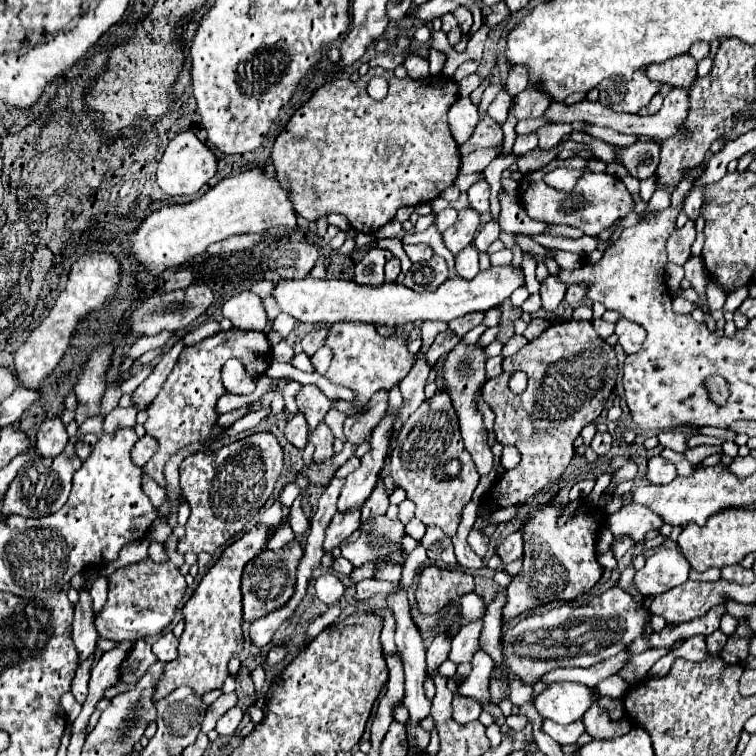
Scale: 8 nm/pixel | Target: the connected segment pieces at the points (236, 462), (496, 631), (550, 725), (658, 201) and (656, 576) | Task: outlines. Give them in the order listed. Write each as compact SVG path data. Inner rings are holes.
M254 433L228 443L218 451L196 453L180 465L182 495L190 503L186 535L178 541L178 553L214 553L234 539L244 525L264 507L282 471L282 447L272 433Z
M498 593L496 599L490 603L484 615L484 629L480 637L480 647L494 659L494 663L500 667L502 663L502 647L500 647L500 635L502 635L502 609L506 605L506 595Z
M542 721L542 731L560 745L574 745L578 741L578 737L584 733L584 725L582 725L582 721L574 721L570 725L558 725L554 721Z
M660 189L658 191L654 191L654 195L652 195L652 199L648 201L648 205L646 205L646 209L642 211L642 215L646 215L646 213L650 213L650 211L660 211L660 209L664 209L666 205L670 205L670 197L668 197L668 193L662 189L662 193L660 193Z
M660 549L646 559L644 569L634 577L638 591L644 597L660 595L688 579L690 563L678 549Z

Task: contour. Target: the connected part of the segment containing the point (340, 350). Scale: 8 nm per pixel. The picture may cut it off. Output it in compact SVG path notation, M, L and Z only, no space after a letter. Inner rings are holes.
M332 325L326 345L334 351L334 359L324 377L356 393L352 407L346 411L348 417L356 415L376 391L390 391L396 383L400 383L414 363L414 357L408 353L406 347L408 333L394 333L390 337L382 337L376 333L374 325L354 325L350 329L348 325Z

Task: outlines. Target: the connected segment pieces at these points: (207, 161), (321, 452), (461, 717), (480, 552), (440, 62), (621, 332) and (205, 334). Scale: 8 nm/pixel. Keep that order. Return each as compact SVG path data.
M186 131L186 133L176 135L168 143L168 147L166 147L166 151L158 163L158 169L156 169L156 183L170 197L184 197L184 195L188 197L188 195L198 193L200 187L206 185L210 177L214 177L216 165L218 163L216 163L214 153L194 133Z
M322 421L318 423L318 427L314 431L310 431L310 441L316 445L316 453L314 453L314 463L326 461L328 457L334 455L332 451L332 443L334 443L334 435L330 431L330 427Z
M454 697L452 701L452 719L460 725L466 725L474 719L478 719L478 715L482 713L482 707L476 699L470 699L470 697Z
M470 531L468 543L470 543L472 551L474 551L478 557L484 557L484 553L488 551L488 537L482 535L480 531Z
M431 48L429 50L429 71L431 75L437 75L442 70L446 61L444 53Z
M620 319L616 323L616 335L618 335L618 345L624 349L626 355L636 353L646 339L646 331L640 325L626 319Z
M207 321L198 326L195 330L190 331L182 341L184 341L184 345L194 345L218 333L220 330L220 324L218 322Z

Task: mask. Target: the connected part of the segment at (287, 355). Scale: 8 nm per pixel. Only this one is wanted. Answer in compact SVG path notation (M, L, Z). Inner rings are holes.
M280 341L280 343L272 349L272 353L274 353L274 359L276 359L276 361L282 361L282 363L288 363L288 361L294 357L292 347L288 347L284 341Z

